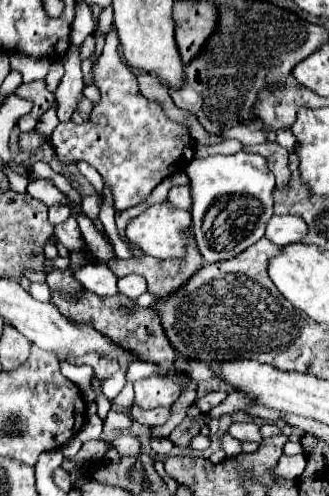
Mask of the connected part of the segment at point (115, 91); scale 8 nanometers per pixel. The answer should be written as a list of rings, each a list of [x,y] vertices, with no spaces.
[[[112,24],[108,34],[106,34],[104,52],[92,66],[94,84],[100,88],[102,100],[94,106],[88,122],[84,122],[84,124],[74,124],[74,122],[58,124],[56,130],[52,132],[52,146],[56,150],[60,162],[84,160],[90,166],[94,166],[102,174],[104,182],[110,186],[110,190],[114,194],[114,208],[116,210],[128,210],[130,206],[144,202],[148,198],[148,194],[152,192],[152,188],[156,188],[174,170],[182,172],[188,166],[188,162],[192,160],[192,154],[194,154],[194,142],[190,142],[190,134],[184,126],[178,126],[172,120],[168,120],[168,116],[162,112],[160,104],[146,100],[138,92],[136,74],[122,62],[116,48],[118,48],[116,26]]]

